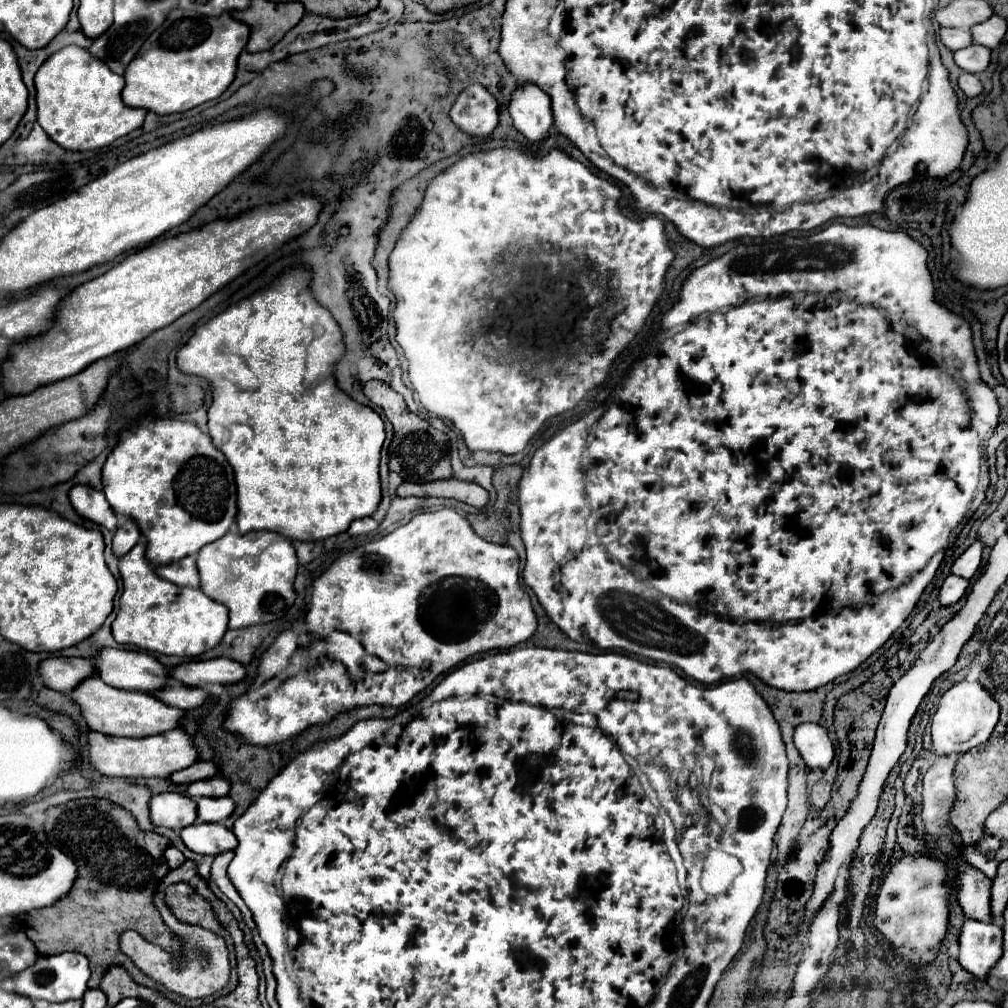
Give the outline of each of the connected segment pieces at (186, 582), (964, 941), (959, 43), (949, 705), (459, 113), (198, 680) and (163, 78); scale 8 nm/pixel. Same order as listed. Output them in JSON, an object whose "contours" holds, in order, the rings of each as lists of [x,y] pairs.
{"contours":[[[[186,557],[178,563],[172,563],[166,567],[156,567],[156,575],[174,585],[180,585],[180,587],[200,587],[196,557]]],[[[964,921],[960,933],[960,965],[976,979],[986,979],[1002,955],[1002,929],[996,923]]],[[[940,29],[940,39],[950,51],[958,51],[972,45],[972,33],[966,29]]],[[[956,683],[942,695],[940,705],[932,717],[932,753],[936,757],[964,755],[966,751],[988,741],[998,723],[998,717],[998,703],[986,693],[986,689],[982,689],[980,683]]],[[[470,85],[456,97],[450,119],[472,137],[486,139],[499,123],[499,105],[493,95],[482,85]]],[[[210,659],[210,661],[192,661],[176,667],[172,677],[184,685],[198,687],[202,683],[238,683],[246,677],[246,667],[234,659]]],[[[174,9],[162,27],[146,39],[138,55],[126,67],[126,87],[122,101],[156,115],[184,113],[196,105],[220,97],[234,81],[238,55],[246,47],[250,27],[232,19],[228,13],[218,17],[198,15],[196,11]]]]}

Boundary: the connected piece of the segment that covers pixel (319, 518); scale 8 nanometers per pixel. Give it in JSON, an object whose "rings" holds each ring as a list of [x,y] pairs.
{"rings":[[[304,267],[286,271],[282,279],[276,279],[270,287],[254,293],[248,299],[234,303],[220,315],[200,325],[194,331],[194,335],[188,339],[188,343],[182,345],[182,349],[176,355],[180,371],[190,373],[190,375],[200,375],[212,383],[214,399],[212,399],[212,407],[208,409],[208,419],[210,419],[208,429],[210,429],[214,447],[218,447],[218,451],[226,455],[228,463],[234,469],[234,479],[236,479],[236,489],[238,489],[238,517],[236,519],[238,519],[240,533],[266,529],[266,531],[280,533],[286,539],[294,539],[294,541],[318,541],[318,539],[326,539],[326,537],[346,531],[354,519],[370,517],[382,501],[378,463],[380,463],[380,449],[384,443],[384,423],[374,409],[352,401],[348,395],[344,395],[336,387],[332,373],[334,373],[334,363],[344,353],[342,333],[340,333],[338,323],[334,323],[330,311],[320,307],[314,301],[314,297],[308,293],[308,281],[310,281],[310,273]]]}

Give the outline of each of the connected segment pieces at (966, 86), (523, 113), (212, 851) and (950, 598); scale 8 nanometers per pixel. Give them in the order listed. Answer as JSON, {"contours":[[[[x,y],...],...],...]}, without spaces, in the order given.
{"contours":[[[[962,73],[960,79],[958,79],[958,87],[964,91],[964,95],[966,95],[968,99],[978,97],[978,95],[982,93],[982,83],[980,83],[980,79],[978,79],[976,75],[972,75],[972,73]]],[[[536,85],[518,87],[508,109],[514,119],[514,127],[530,143],[540,143],[550,135],[550,129],[554,125],[550,97]]],[[[194,823],[186,827],[180,837],[190,851],[200,855],[220,855],[238,847],[234,833],[220,823]]],[[[950,575],[950,577],[944,581],[942,589],[940,589],[940,603],[942,603],[942,605],[952,605],[952,603],[956,603],[960,597],[966,595],[968,585],[970,585],[968,579],[962,579],[962,577],[958,577],[958,575]]]]}

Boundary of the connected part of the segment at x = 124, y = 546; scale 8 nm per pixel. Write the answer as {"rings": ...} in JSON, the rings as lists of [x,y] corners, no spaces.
{"rings":[[[122,519],[118,531],[114,533],[114,555],[122,559],[140,539],[140,529],[132,519]]]}

